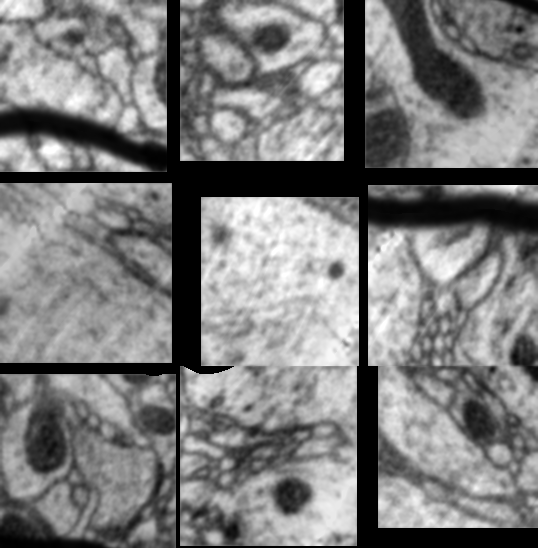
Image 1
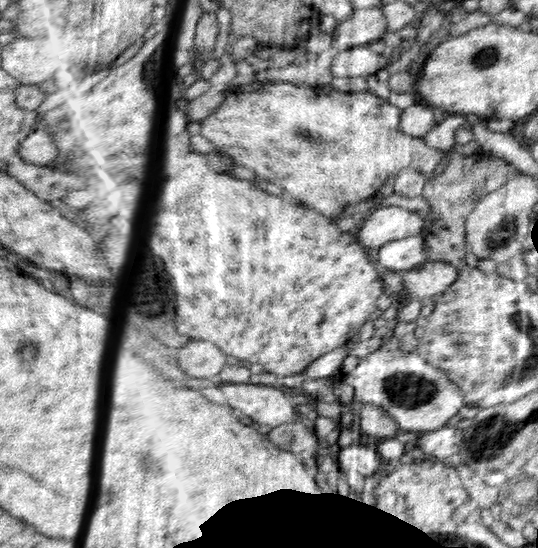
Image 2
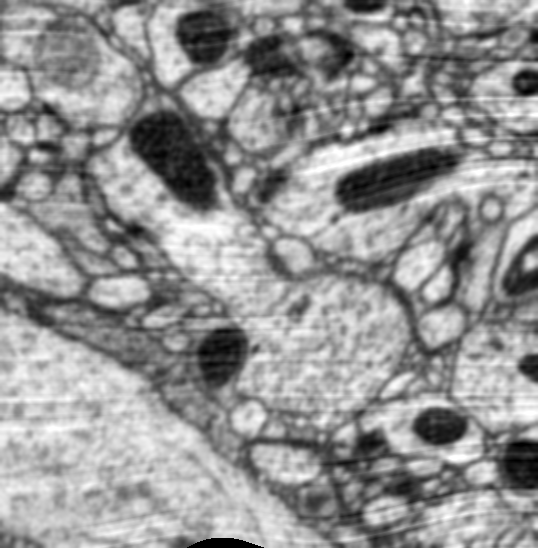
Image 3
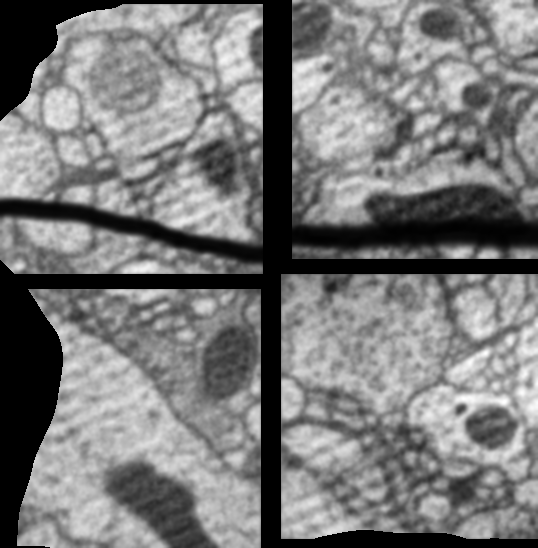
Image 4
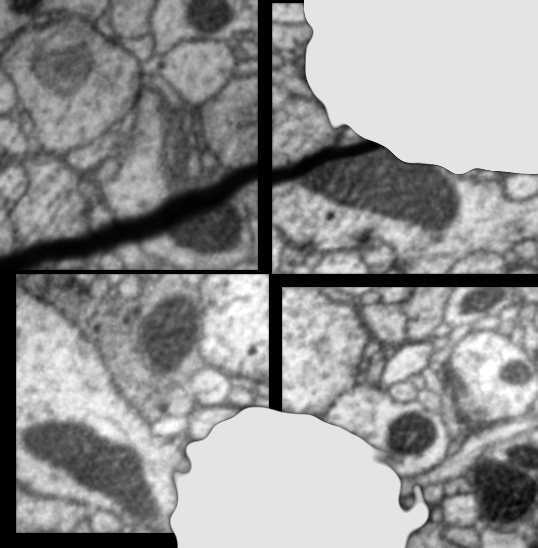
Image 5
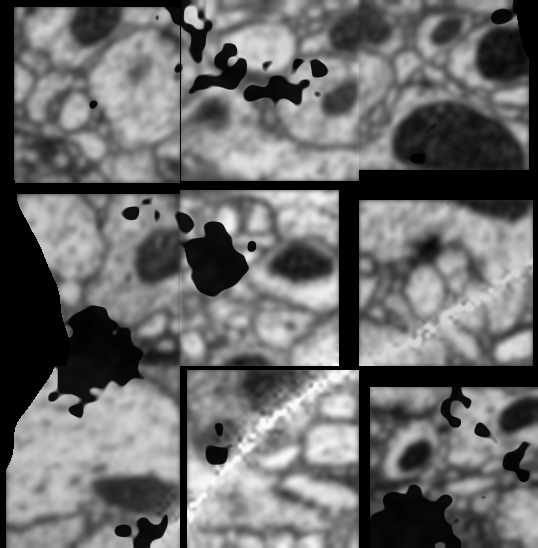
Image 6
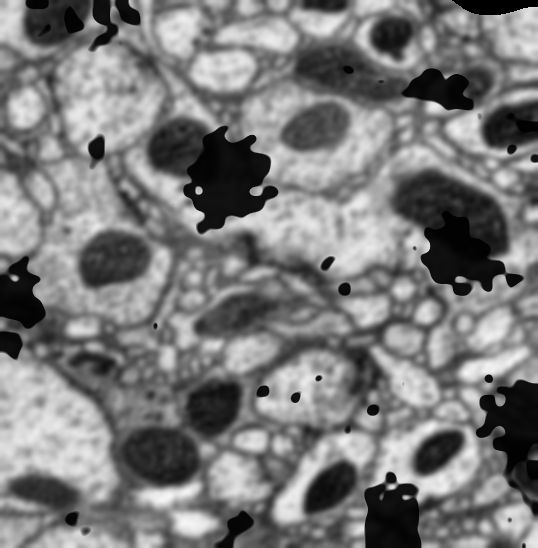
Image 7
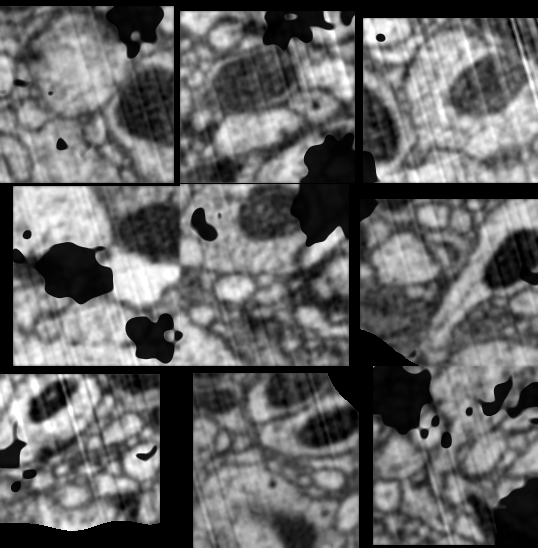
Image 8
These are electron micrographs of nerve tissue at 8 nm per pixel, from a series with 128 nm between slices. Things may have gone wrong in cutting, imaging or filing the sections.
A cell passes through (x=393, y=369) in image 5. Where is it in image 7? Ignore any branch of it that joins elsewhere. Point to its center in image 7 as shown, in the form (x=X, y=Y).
(x=474, y=369)

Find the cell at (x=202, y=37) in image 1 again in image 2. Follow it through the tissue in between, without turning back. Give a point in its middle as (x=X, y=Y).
(x=372, y=422)

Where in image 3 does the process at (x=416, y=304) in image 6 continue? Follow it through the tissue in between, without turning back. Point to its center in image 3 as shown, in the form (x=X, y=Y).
(x=414, y=269)

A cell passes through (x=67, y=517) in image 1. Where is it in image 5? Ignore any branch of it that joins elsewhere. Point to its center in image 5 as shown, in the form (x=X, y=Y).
(x=196, y=70)

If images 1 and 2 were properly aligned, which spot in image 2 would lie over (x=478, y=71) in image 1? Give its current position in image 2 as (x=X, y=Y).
(x=271, y=209)

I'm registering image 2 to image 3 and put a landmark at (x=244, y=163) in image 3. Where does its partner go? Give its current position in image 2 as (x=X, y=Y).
(x=190, y=79)

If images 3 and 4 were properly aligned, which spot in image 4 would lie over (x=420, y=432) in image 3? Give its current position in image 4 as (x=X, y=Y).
(x=473, y=433)

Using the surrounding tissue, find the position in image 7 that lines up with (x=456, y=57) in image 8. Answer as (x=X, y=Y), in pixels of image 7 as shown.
(x=295, y=96)

